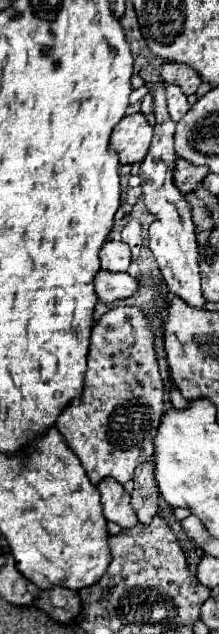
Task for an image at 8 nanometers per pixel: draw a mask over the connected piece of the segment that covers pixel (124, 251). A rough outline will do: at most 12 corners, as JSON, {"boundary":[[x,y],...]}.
{"boundary":[[124,242],[100,250],[102,270],[126,272],[132,258]]}

